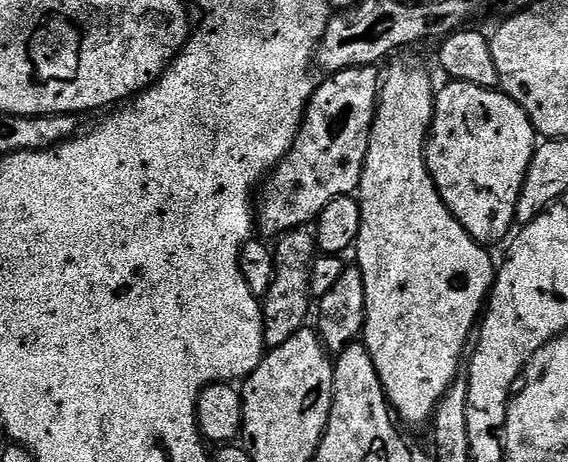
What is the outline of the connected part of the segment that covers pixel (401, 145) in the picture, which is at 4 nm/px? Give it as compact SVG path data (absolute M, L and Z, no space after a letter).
M393 61L391 65L392 67L389 68L388 74L386 70L386 77L381 81L380 84L380 101L376 104L376 119L374 120L374 124L372 125L372 131L370 132L370 144L368 145L368 151L366 152L366 160L364 161L364 167L362 168L362 176L360 177L360 189L358 191L358 197L360 199L360 211L362 212L362 228L358 232L358 240L356 241L354 247L354 255L356 254L356 258L354 258L355 265L359 266L360 271L362 272L362 276L364 277L364 283L366 284L366 313L364 315L364 332L362 335L362 341L364 343L364 347L368 349L370 352L370 360L374 360L374 368L378 372L378 376L380 377L380 383L382 384L382 388L384 389L384 394L388 397L388 404L389 407L398 415L399 421L401 423L409 422L412 426L418 426L422 422L426 421L428 418L431 419L436 412L436 405L440 403L442 400L442 396L445 392L450 388L450 384L452 381L455 380L457 374L461 373L462 370L462 362L460 366L460 357L465 354L466 351L469 349L470 346L470 338L468 342L468 333L475 331L478 326L478 319L481 317L482 311L485 309L486 303L488 301L489 294L492 293L492 283L496 277L497 267L494 265L492 266L492 258L487 249L481 246L479 242L475 242L475 240L468 235L466 232L466 228L462 228L462 224L458 224L458 220L454 215L452 215L448 209L446 208L446 204L442 200L442 196L438 192L438 188L434 184L434 180L430 176L430 172L428 171L428 156L427 156L427 149L428 149L428 131L432 129L432 113L434 112L434 108L436 107L436 95L437 91L434 89L432 90L432 78L430 75L427 74L426 71L423 70L420 66L411 66L408 62L396 62Z

